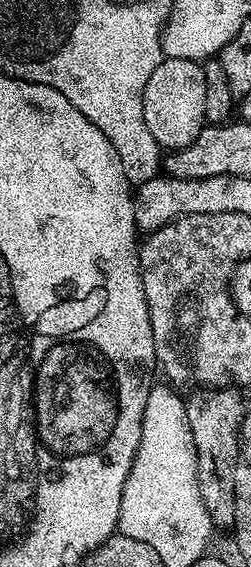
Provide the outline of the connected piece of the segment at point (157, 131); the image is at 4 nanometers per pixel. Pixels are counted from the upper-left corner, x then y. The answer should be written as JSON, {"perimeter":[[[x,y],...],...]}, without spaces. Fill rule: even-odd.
{"perimeter":[[[163,58],[144,89],[144,121],[148,131],[163,150],[186,148],[198,139],[205,126],[205,68],[186,58]]]}

